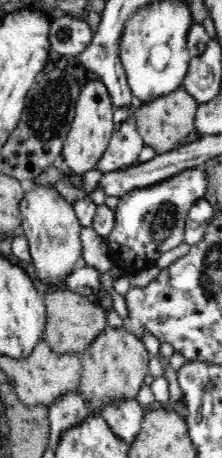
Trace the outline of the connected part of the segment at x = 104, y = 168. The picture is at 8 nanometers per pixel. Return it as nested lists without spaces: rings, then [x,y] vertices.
[[[135,106],[114,110],[113,120],[114,131],[106,151],[93,167],[102,174],[136,165],[138,154],[145,145],[135,122]]]

